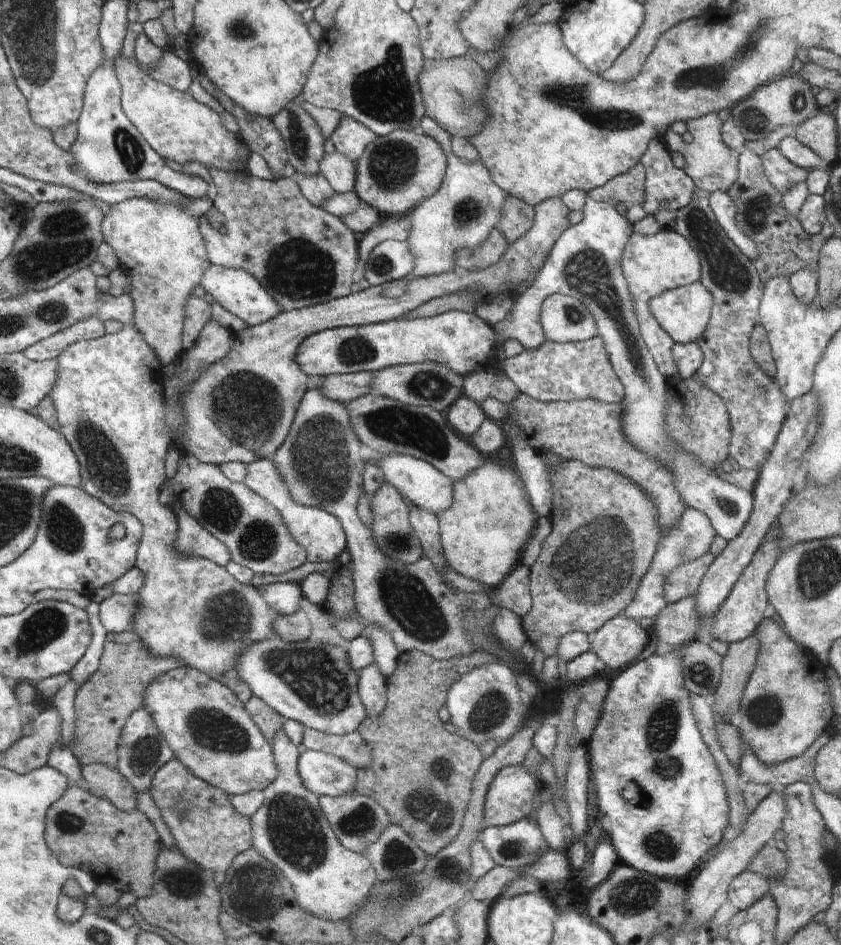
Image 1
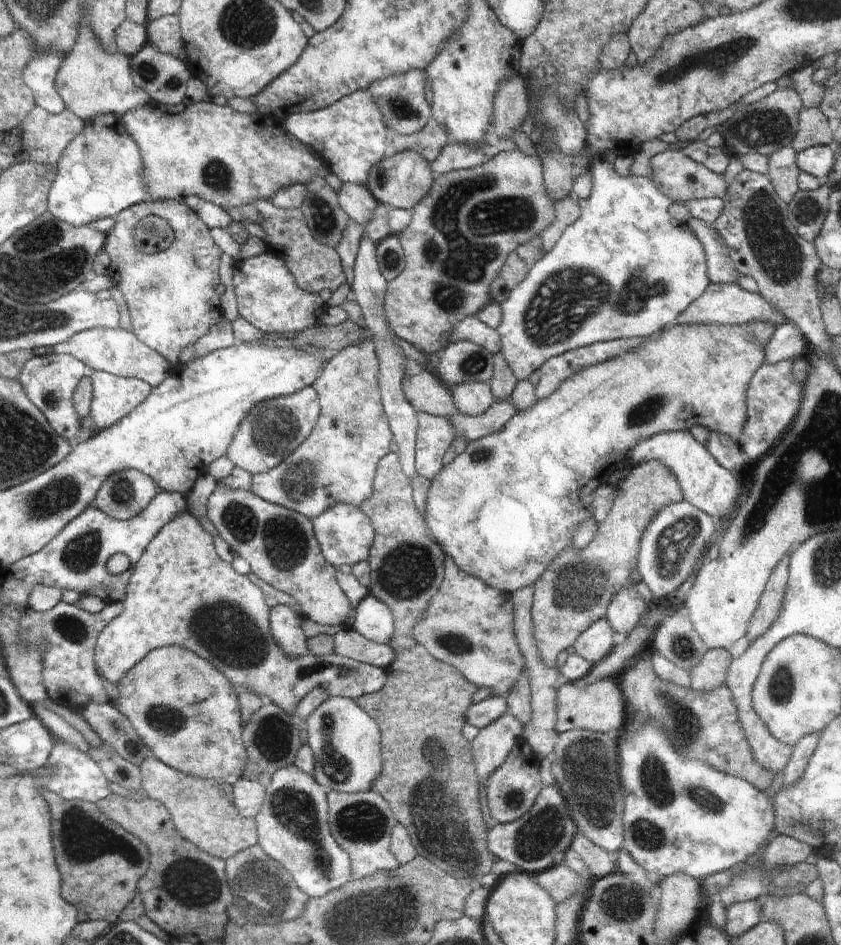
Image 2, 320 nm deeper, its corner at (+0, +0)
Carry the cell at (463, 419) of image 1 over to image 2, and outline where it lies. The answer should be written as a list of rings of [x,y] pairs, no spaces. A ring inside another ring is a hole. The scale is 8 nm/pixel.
[[[465,382],[448,389],[454,406],[465,415],[482,414],[495,401],[495,396],[487,383]]]

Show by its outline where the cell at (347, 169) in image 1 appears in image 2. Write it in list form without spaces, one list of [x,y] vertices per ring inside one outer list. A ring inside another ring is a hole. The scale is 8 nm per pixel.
[[[342,183],[337,192],[338,202],[350,219],[361,225],[369,223],[379,202],[364,185]]]

